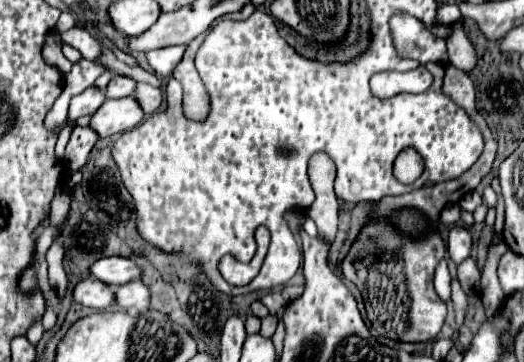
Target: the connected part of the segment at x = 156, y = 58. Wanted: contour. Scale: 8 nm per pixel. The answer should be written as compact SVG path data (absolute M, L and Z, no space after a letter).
M185 44L181 46L169 46L169 48L159 48L159 50L151 50L147 54L147 60L151 64L151 68L155 70L157 76L163 78L171 78L175 66L181 62L183 54L185 54Z

